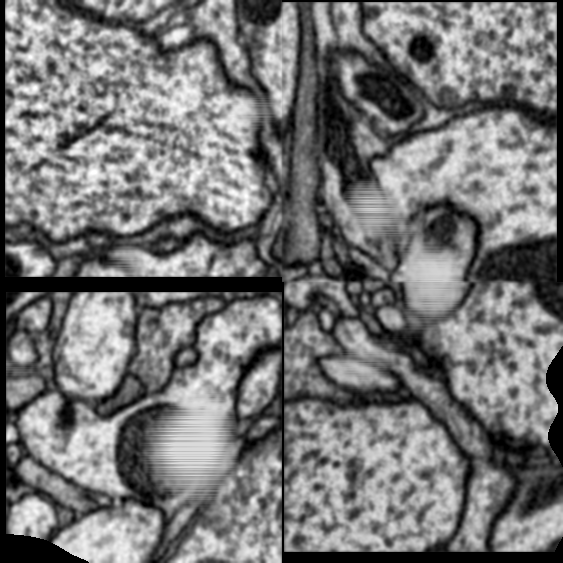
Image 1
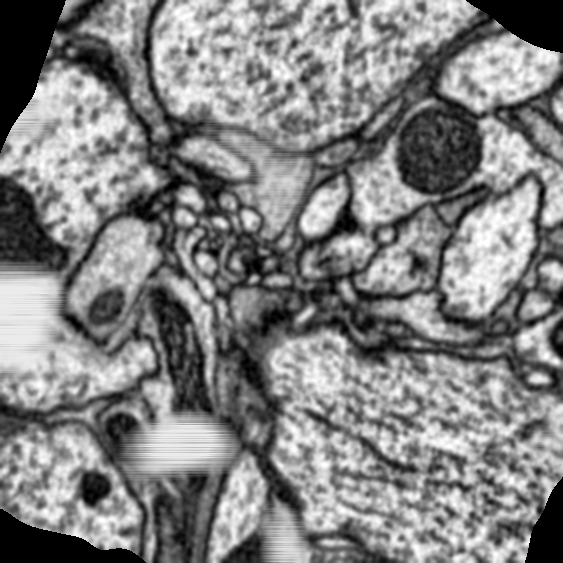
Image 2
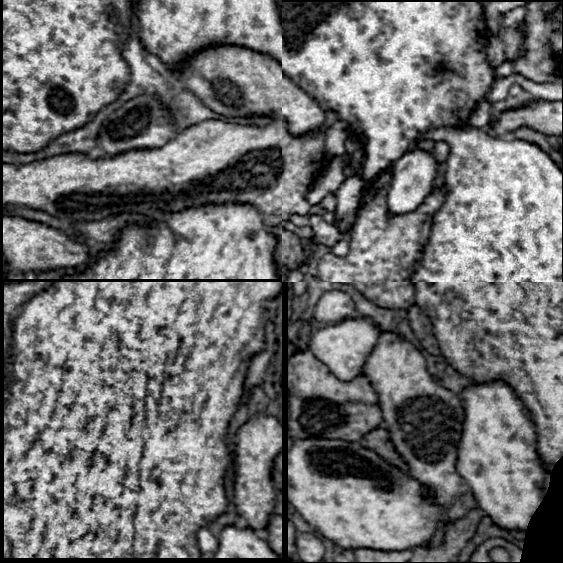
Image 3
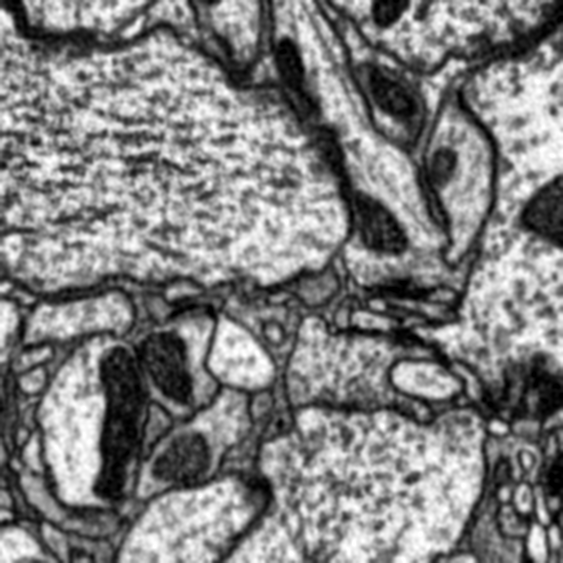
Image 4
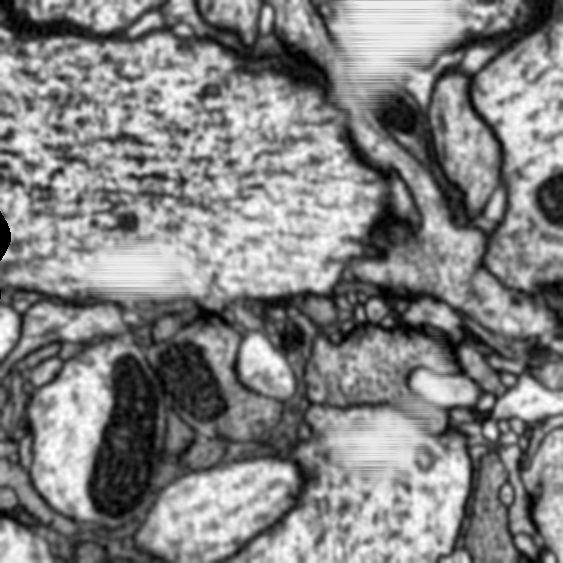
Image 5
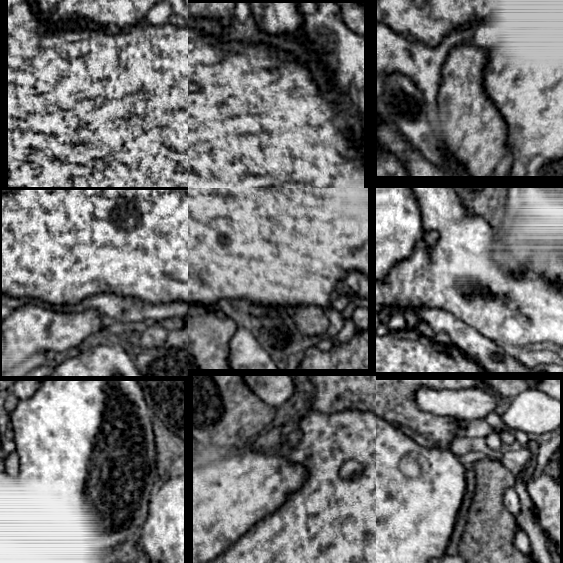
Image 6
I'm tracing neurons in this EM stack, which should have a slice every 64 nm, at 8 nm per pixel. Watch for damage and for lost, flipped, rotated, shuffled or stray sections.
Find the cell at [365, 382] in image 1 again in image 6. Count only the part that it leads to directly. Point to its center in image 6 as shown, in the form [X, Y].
[472, 404]

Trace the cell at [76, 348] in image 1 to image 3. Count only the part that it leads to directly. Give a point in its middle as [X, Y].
[346, 490]

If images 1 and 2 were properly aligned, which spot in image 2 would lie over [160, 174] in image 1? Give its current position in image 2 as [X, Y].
[386, 406]

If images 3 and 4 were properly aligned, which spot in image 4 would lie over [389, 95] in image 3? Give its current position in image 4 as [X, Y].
[494, 330]

